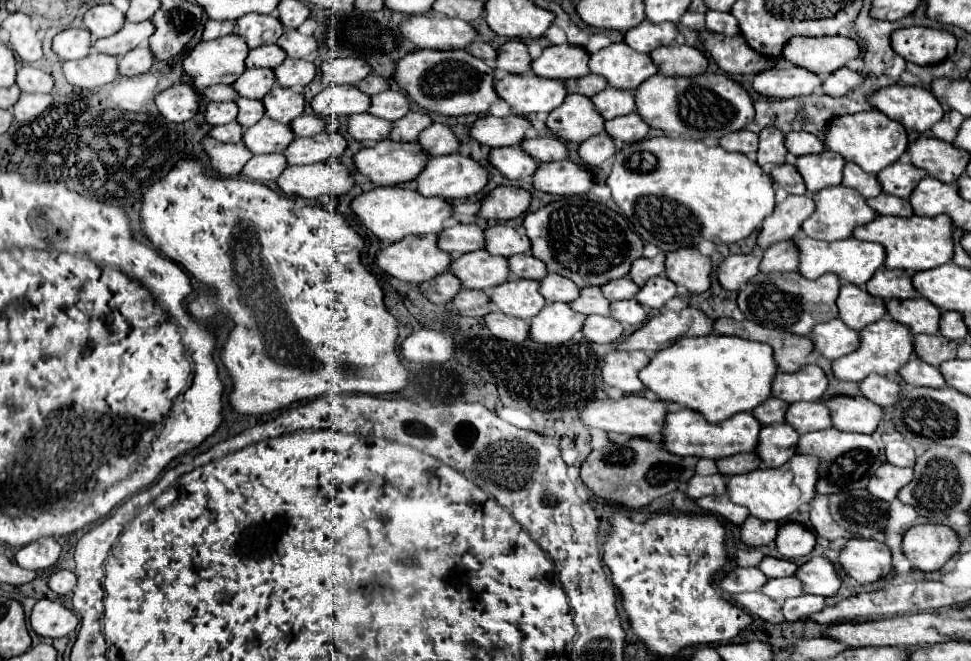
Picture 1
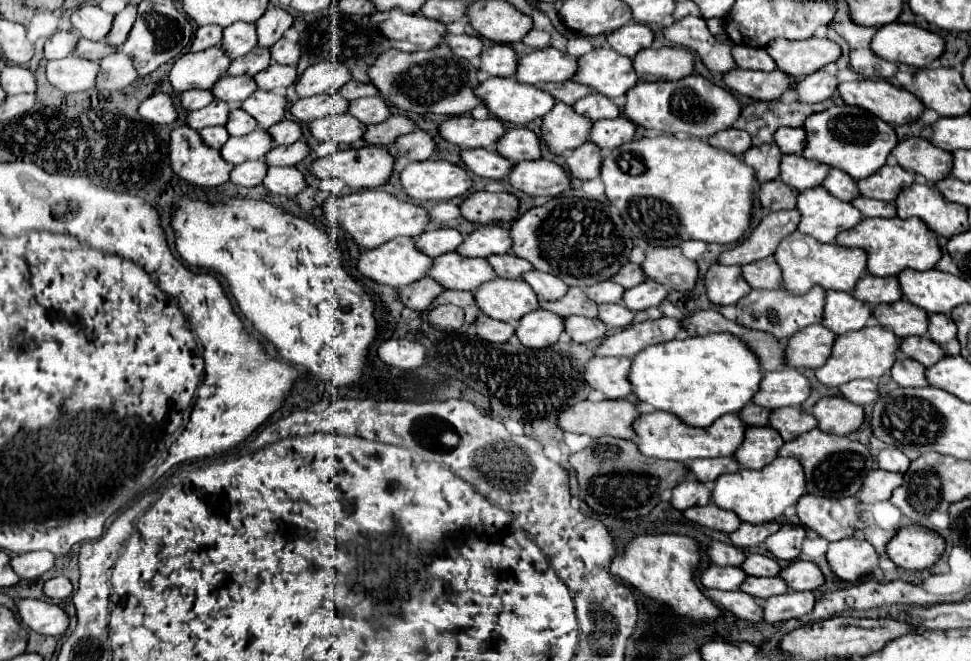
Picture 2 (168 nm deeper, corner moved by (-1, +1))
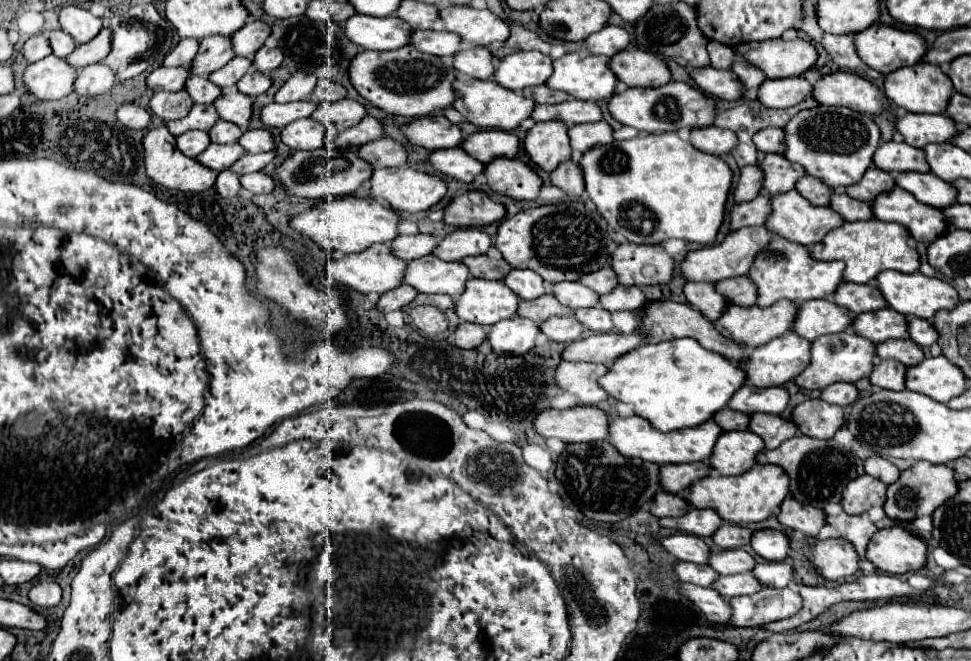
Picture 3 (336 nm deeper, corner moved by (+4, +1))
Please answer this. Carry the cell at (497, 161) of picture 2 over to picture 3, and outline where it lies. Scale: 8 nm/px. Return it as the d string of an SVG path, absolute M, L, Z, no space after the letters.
M461 148L433 150L427 160L439 174L455 178L459 182L473 182L473 178L485 168L485 164L467 156L467 152L463 152Z

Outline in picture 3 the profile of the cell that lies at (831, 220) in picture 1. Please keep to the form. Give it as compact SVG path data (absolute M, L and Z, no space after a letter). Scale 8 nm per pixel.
M795 190L771 196L771 214L765 220L765 228L769 228L769 232L773 232L775 236L781 236L785 240L803 244L803 246L817 244L819 240L823 240L823 236L827 232L831 232L833 228L839 228L841 224L843 224L843 220L839 220L839 216L835 216L835 212L831 212L831 208L827 208L827 206L815 208L815 206L807 204L807 200L803 200L803 196L799 196L799 192L795 192Z

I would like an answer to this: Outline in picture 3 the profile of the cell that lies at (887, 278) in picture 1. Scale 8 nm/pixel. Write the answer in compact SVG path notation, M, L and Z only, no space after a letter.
M841 282L833 294L833 302L837 306L843 306L843 308L855 312L855 314L885 308L883 296L879 296L879 290L875 286L869 286L869 284Z

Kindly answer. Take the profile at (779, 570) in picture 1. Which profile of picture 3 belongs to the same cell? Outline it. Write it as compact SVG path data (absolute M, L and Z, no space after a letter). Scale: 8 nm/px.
M733 548L733 550L713 550L707 562L717 574L727 576L727 574L739 574L739 572L751 572L755 566L755 560L751 554L747 554L743 548Z

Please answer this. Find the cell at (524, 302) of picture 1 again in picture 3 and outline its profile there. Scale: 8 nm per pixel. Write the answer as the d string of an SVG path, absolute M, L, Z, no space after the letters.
M469 278L465 292L455 300L455 314L463 322L491 326L517 312L519 298L499 280Z

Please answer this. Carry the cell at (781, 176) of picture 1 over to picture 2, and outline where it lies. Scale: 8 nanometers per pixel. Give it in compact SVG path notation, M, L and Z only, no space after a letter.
M778 178L764 182L760 188L760 202L764 208L770 206L770 210L796 208L796 198L798 198L798 194Z

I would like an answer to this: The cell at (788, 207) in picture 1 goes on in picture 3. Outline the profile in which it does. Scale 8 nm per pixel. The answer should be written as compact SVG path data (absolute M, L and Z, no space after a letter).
M751 226L741 228L739 232L731 232L721 244L689 252L679 266L681 274L685 276L687 282L719 282L725 278L745 276L747 268L751 266L751 260L755 258L755 252L759 252L759 248L763 248L771 240L771 236L773 234L765 226Z

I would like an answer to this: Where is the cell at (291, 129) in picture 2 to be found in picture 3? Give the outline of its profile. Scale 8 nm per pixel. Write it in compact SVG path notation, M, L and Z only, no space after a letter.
M247 130L239 138L239 144L245 148L247 154L259 154L275 148L275 142L269 130Z

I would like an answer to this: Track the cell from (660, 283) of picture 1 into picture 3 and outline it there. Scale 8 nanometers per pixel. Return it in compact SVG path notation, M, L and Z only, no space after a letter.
M617 286L609 294L599 296L599 306L607 312L615 310L637 310L637 304L647 304L641 288L623 288Z

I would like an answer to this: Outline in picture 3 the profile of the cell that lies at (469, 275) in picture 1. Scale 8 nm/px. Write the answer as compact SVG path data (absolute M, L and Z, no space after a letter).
M429 254L407 264L403 282L421 294L449 294L451 298L459 298L469 276L463 262L445 262Z

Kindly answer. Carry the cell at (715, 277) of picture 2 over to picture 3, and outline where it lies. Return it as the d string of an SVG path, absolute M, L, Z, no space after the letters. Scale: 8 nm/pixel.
M687 282L683 288L683 294L685 294L687 302L711 322L715 322L723 314L723 306L727 306L723 296L719 296L715 292L715 284L691 284L691 282Z

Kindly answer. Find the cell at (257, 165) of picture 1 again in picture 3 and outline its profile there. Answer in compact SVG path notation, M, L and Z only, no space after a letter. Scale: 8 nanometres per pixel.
M223 170L223 172L219 172L219 176L217 176L215 188L217 188L217 194L219 194L221 198L233 198L233 196L241 190L239 176L235 176L231 170Z

